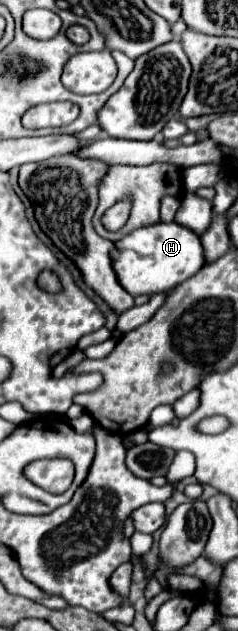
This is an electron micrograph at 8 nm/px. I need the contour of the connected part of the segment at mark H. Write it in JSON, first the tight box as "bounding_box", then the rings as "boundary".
{"bounding_box":[111,222,203,296],"boundary":[[[169,222],[169,224],[155,224],[145,226],[123,240],[115,242],[115,250],[111,252],[113,258],[113,270],[117,272],[121,284],[125,290],[129,290],[131,296],[139,294],[161,294],[177,284],[185,282],[187,278],[195,276],[203,268],[203,244],[201,234],[191,232],[189,228]]]}

